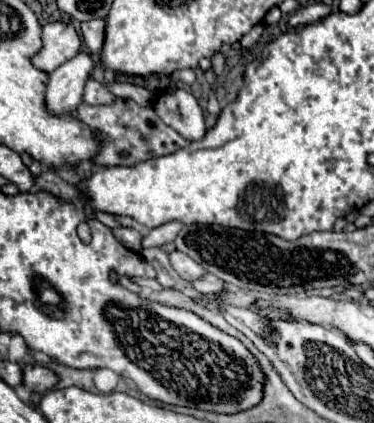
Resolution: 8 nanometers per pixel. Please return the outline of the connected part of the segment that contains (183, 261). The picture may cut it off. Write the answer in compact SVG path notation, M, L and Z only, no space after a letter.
M177 249L169 251L167 255L169 255L169 261L171 261L173 269L175 269L175 271L185 279L185 281L199 279L201 275L207 273L199 263L195 263L191 257L187 257L185 253L181 253L181 251L177 251Z

